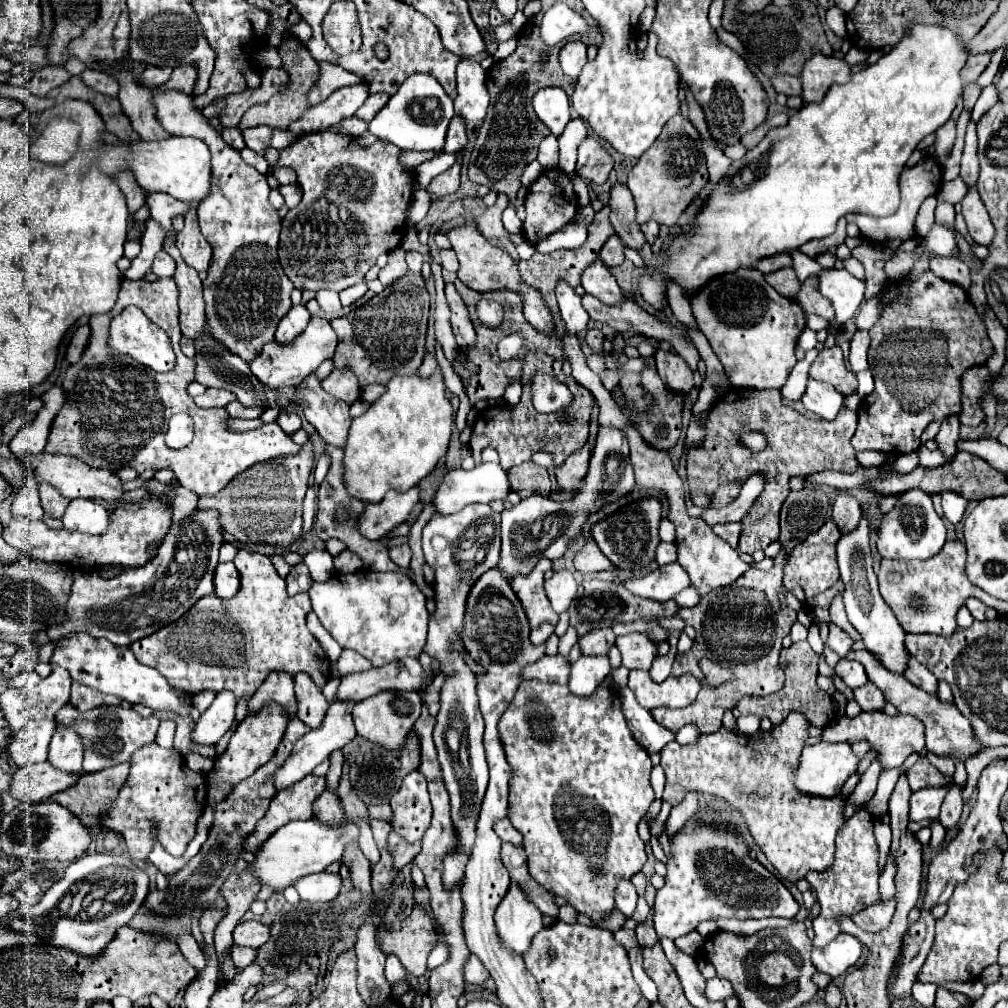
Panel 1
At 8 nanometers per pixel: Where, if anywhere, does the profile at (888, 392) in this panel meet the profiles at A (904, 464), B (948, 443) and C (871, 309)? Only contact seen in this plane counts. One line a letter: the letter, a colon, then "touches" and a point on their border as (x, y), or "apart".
A: touches (908, 452)
B: touches (949, 415)
C: touches (878, 314)

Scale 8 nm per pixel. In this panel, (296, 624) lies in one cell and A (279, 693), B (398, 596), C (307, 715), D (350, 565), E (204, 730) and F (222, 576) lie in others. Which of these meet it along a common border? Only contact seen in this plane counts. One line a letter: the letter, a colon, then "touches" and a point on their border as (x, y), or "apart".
A: touches (267, 677)
B: touches (309, 601)
C: touches (310, 679)
D: apart
E: touches (230, 691)
F: touches (238, 584)

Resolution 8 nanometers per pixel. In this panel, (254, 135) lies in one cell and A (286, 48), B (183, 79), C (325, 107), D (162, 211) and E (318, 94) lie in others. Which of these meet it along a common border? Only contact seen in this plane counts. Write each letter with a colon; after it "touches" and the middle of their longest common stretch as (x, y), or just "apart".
A: touches (256, 126)
B: apart
C: apart
D: apart
E: apart

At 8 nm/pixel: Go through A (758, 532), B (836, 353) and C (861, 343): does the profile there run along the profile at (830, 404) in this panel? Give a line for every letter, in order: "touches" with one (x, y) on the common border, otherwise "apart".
A: touches (833, 419)
B: touches (829, 384)
C: apart

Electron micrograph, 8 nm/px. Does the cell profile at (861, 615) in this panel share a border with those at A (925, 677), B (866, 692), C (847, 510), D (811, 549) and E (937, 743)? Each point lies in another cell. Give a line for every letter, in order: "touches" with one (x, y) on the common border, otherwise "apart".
A: touches (905, 663)
B: apart
C: touches (856, 528)
D: touches (836, 556)
E: touches (881, 662)

